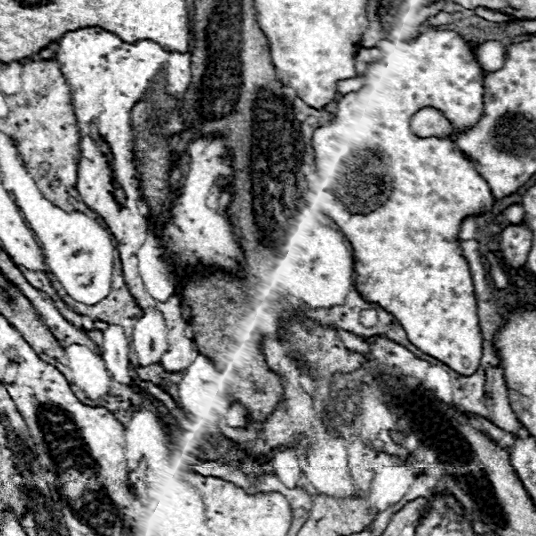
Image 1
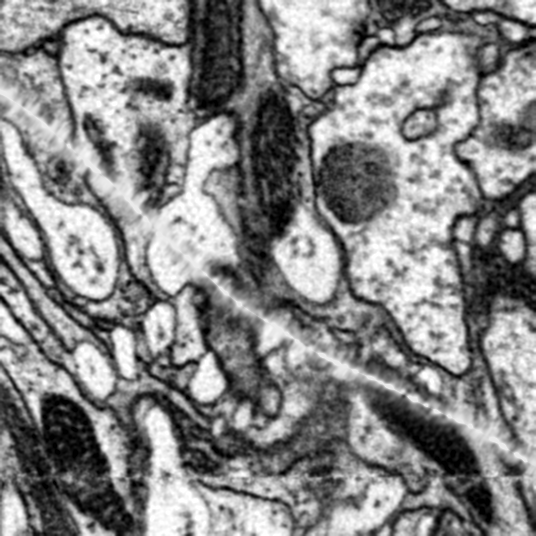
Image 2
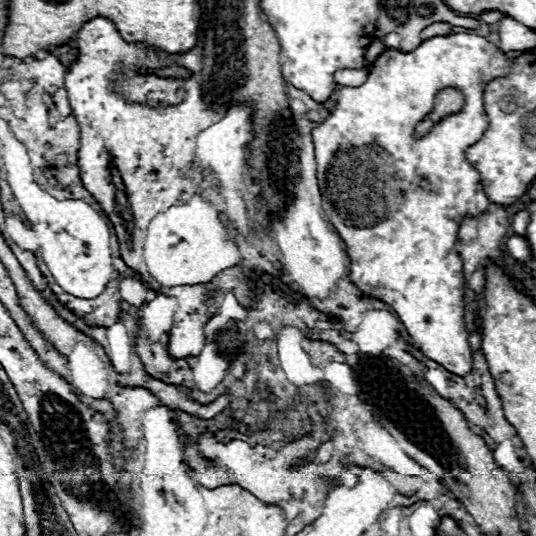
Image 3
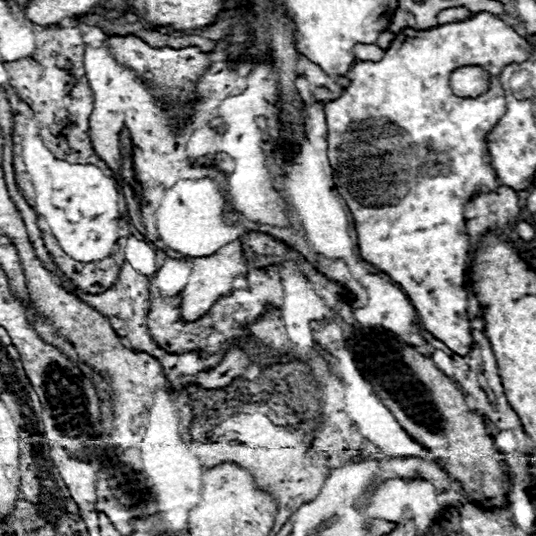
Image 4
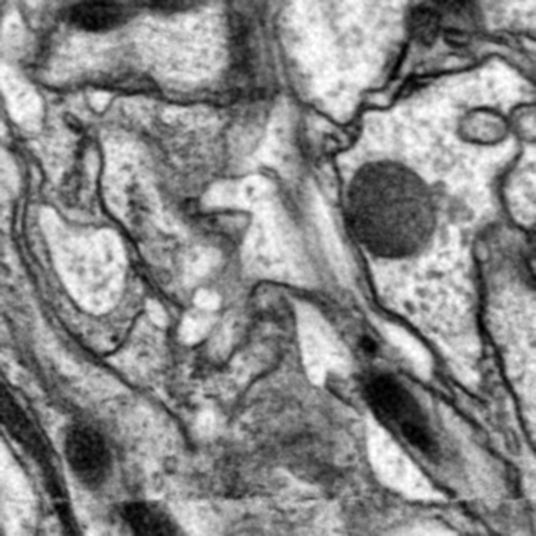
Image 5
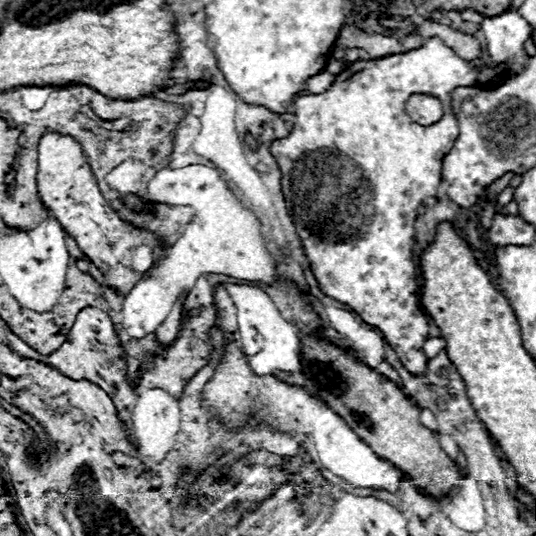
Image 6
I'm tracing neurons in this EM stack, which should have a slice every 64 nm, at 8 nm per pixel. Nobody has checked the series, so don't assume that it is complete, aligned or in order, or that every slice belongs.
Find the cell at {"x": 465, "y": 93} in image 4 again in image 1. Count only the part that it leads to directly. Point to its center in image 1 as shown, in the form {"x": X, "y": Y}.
{"x": 427, "y": 123}

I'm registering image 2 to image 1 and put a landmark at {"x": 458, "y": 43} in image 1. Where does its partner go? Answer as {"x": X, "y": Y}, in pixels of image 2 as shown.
{"x": 450, "y": 47}

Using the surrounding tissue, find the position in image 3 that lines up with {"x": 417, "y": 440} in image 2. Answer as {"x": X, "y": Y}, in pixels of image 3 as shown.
{"x": 412, "y": 437}

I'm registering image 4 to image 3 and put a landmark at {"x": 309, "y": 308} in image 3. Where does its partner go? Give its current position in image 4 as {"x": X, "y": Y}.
{"x": 316, "y": 284}

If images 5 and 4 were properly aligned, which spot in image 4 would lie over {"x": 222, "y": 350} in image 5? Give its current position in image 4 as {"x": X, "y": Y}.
{"x": 205, "y": 295}

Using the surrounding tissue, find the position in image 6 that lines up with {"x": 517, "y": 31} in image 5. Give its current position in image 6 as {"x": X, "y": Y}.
{"x": 449, "y": 13}

